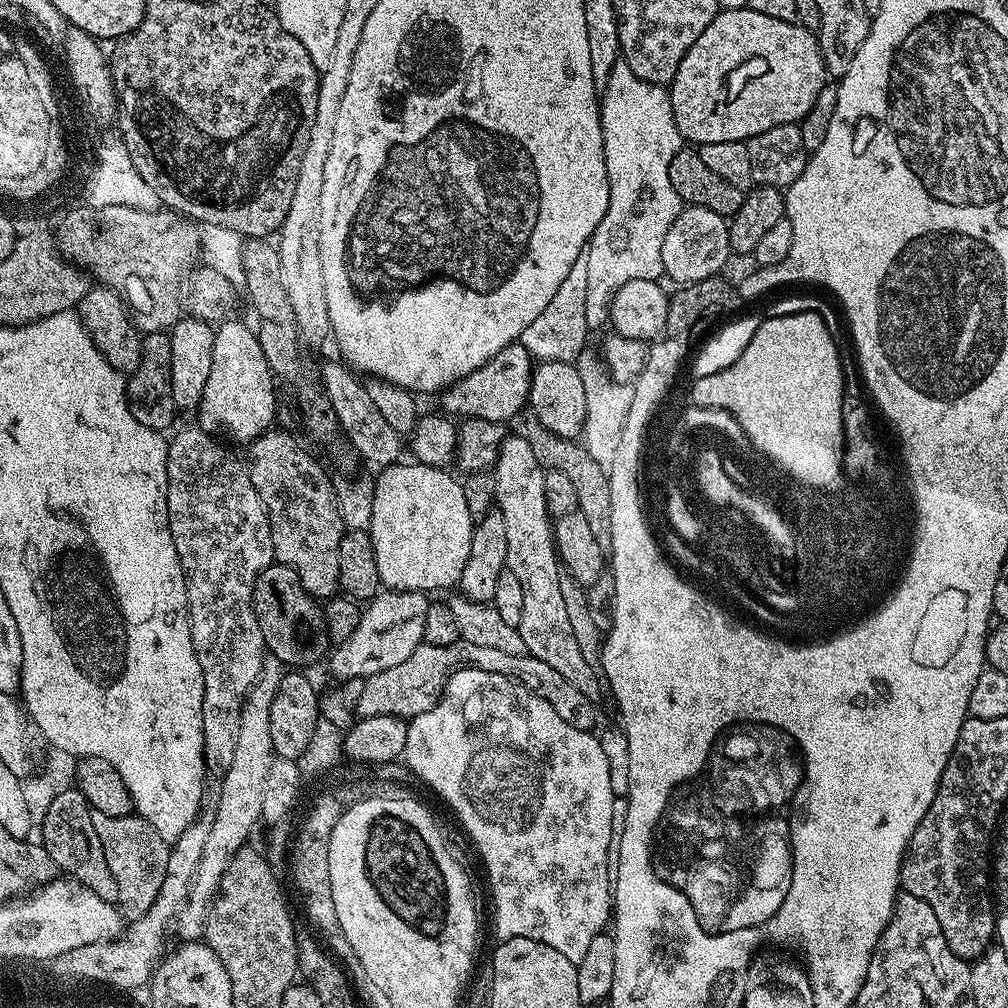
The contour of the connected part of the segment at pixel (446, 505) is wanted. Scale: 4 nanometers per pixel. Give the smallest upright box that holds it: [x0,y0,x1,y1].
[369,462,475,592]

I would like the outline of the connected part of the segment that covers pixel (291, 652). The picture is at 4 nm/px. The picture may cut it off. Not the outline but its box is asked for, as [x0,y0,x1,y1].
[252,562,330,670]

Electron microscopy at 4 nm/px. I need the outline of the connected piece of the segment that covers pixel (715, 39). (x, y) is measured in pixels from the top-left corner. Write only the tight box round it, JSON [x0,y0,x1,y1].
[668,7,825,145]

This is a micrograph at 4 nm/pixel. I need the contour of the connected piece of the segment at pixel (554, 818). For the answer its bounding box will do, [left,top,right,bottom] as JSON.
[403,668,618,965]

